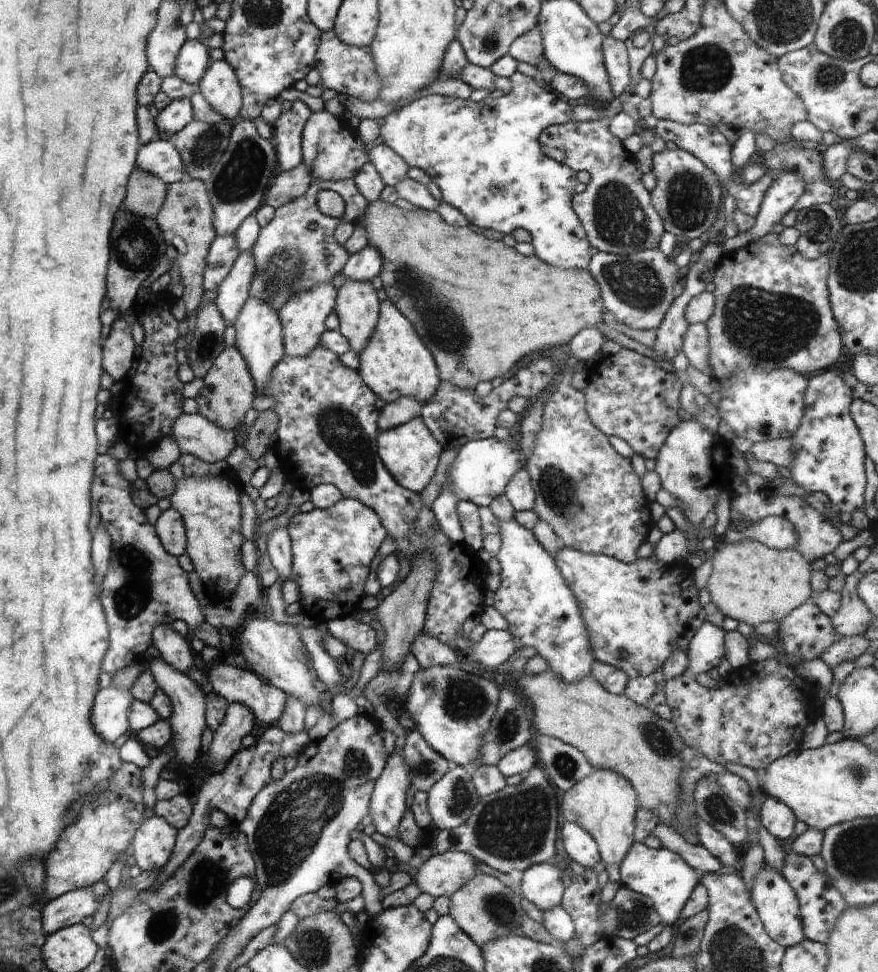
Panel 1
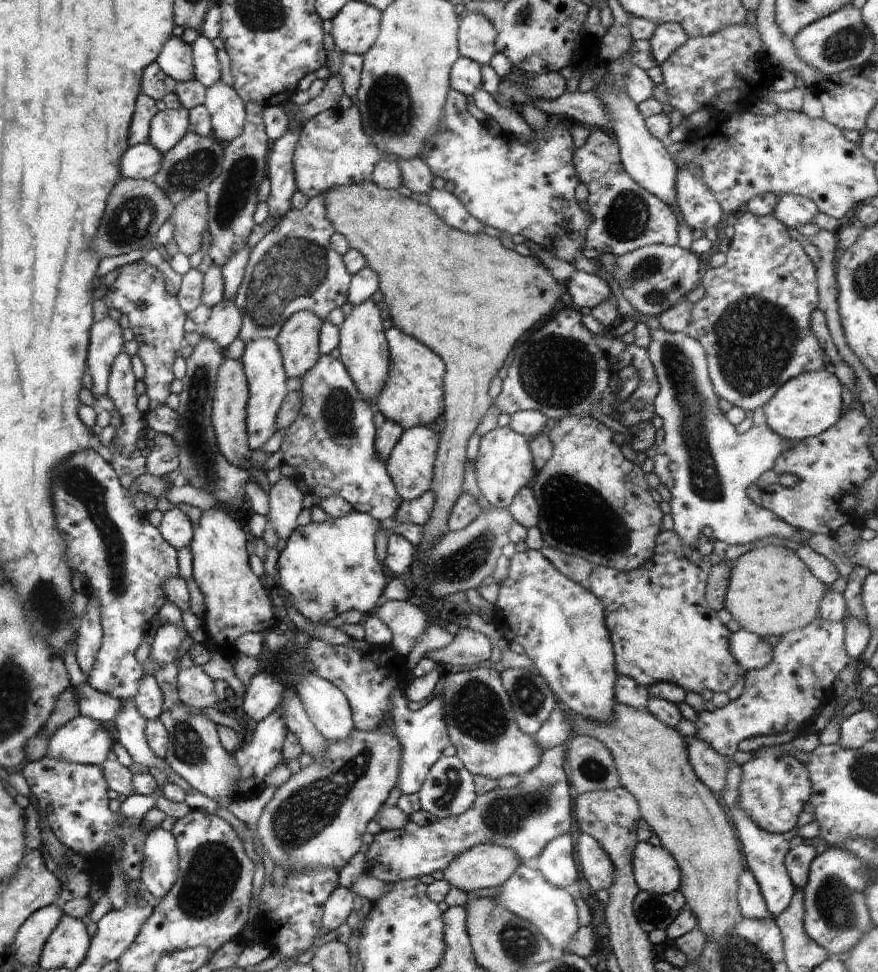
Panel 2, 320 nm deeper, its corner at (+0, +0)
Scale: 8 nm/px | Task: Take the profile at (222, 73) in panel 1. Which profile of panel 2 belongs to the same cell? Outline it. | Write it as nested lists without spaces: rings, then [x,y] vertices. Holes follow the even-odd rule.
[[[215,82],[205,92],[206,106],[211,116],[214,138],[227,144],[240,136],[245,125],[245,102],[236,94],[234,87]]]

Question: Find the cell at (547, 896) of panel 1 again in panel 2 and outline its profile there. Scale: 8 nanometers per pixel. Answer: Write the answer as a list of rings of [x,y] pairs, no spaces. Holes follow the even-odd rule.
[[[568,832],[553,838],[538,858],[539,873],[548,882],[563,889],[578,878],[575,861],[575,834]]]

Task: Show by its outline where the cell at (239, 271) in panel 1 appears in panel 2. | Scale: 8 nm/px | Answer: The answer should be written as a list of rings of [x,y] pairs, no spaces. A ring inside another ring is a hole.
[[[224,300],[211,308],[202,336],[215,340],[226,350],[239,337],[241,320],[242,315],[236,303],[233,300]]]

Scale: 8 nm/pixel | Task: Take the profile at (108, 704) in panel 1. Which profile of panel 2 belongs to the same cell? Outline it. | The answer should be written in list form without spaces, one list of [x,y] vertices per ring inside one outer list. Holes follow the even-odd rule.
[[[78,715],[50,735],[47,756],[81,765],[99,765],[114,743],[105,726],[97,720]]]

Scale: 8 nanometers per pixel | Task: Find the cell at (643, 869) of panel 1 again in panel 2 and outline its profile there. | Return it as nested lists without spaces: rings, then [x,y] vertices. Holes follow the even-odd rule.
[[[638,841],[633,852],[633,875],[641,891],[665,895],[680,888],[682,871],[661,845]]]

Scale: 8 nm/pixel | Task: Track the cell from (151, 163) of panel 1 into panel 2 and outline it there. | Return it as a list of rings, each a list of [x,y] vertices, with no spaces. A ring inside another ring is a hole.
[[[150,143],[132,145],[122,156],[122,174],[126,178],[151,180],[162,168],[162,162],[162,152]]]

